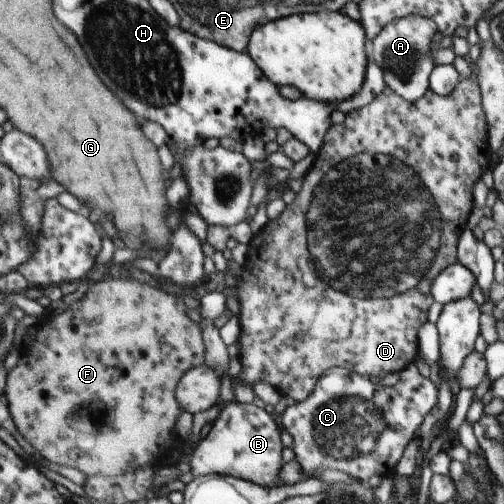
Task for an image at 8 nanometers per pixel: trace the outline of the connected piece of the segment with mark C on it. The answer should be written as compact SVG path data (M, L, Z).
M414 364L398 372L399 380L384 386L368 378L361 378L345 368L331 368L323 374L313 392L298 403L289 402L280 415L282 427L292 438L291 450L306 472L322 472L327 468L338 469L366 482L370 476L394 477L405 448L413 438L413 430L421 424L423 416L435 406L437 388L422 377Z

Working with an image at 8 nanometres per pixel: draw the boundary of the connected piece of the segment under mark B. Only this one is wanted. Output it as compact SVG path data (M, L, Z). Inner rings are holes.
M229 401L212 422L208 435L193 450L188 464L194 477L220 474L269 489L281 485L279 471L283 460L279 454L279 432L271 416L252 403Z

